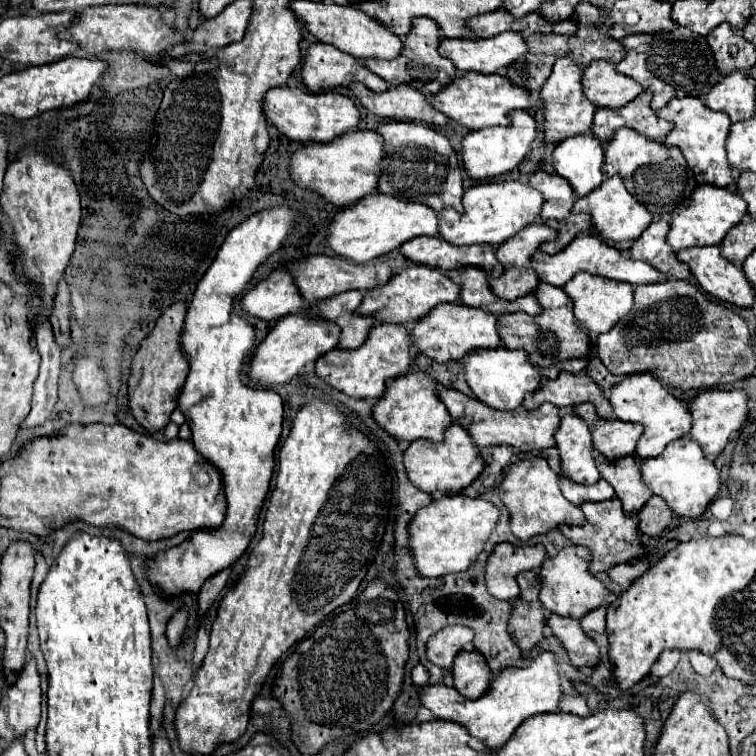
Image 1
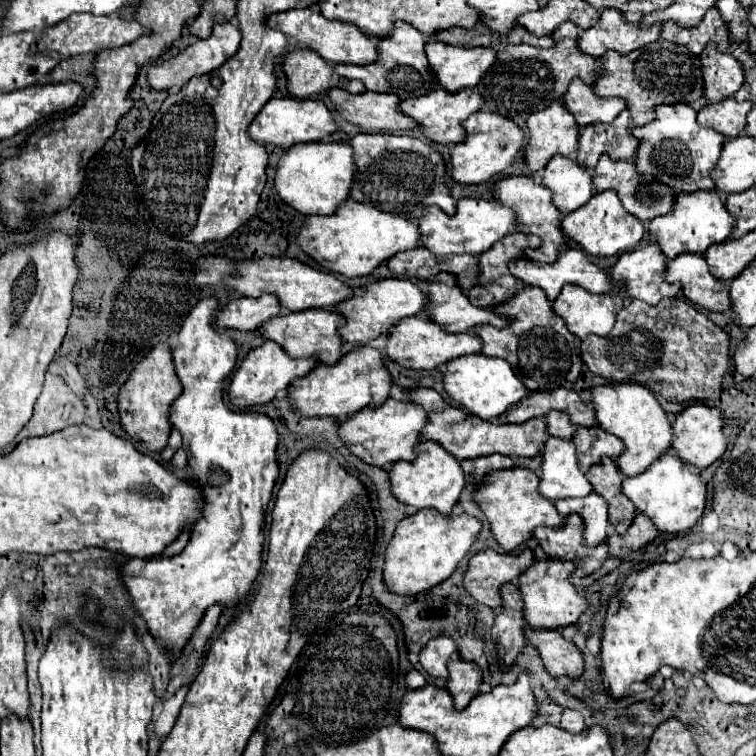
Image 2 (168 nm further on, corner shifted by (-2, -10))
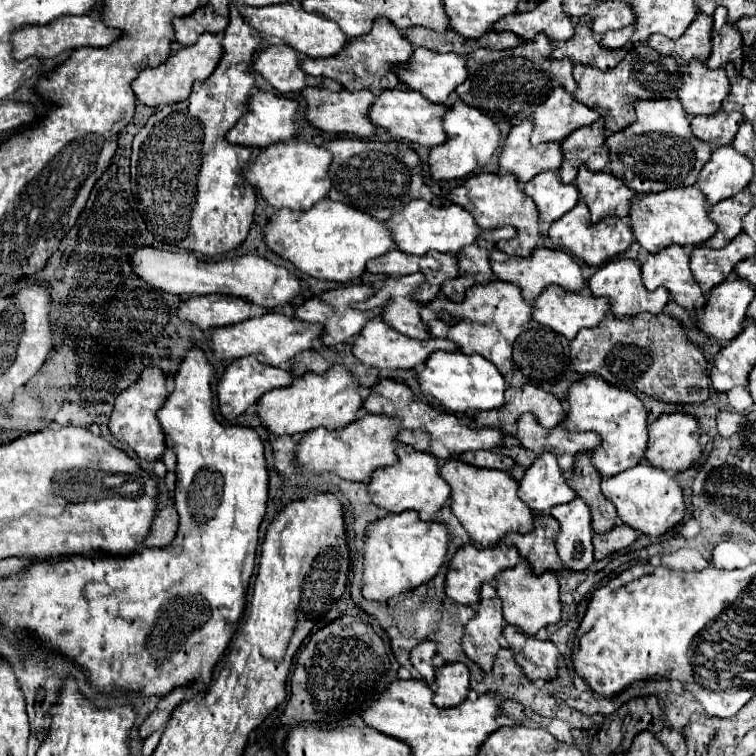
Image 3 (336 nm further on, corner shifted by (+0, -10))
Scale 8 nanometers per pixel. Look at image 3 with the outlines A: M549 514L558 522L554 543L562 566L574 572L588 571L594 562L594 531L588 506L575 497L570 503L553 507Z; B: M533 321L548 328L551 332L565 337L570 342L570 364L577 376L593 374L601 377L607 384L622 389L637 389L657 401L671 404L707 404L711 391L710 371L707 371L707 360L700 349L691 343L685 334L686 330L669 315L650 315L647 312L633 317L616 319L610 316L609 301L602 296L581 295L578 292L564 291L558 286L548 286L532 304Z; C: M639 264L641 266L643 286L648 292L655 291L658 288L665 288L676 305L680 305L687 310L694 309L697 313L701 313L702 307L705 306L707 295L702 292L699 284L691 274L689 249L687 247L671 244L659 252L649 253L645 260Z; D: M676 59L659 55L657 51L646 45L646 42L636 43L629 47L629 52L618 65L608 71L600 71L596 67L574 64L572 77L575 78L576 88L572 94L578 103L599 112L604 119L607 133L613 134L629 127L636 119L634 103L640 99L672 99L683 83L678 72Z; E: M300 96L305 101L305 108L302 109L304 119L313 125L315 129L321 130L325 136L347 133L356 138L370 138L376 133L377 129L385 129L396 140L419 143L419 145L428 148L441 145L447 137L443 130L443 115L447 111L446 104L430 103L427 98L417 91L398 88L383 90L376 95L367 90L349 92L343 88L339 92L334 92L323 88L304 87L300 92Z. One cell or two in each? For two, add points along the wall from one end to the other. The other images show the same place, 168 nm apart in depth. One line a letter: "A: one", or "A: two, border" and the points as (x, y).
A: one
B: two, border (608, 315), (594, 326), (582, 328), (569, 341)
C: one
D: one
E: two, border (377, 95), (370, 104), (367, 118), (378, 128)

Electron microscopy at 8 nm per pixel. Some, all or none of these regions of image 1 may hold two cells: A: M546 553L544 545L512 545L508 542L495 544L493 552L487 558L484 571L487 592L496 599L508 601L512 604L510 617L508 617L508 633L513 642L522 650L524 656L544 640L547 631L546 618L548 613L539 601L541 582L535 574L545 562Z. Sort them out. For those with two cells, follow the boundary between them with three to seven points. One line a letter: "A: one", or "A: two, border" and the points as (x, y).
A: two, border (534, 573), (531, 570), (524, 570), (514, 578), (519, 592), (511, 603)

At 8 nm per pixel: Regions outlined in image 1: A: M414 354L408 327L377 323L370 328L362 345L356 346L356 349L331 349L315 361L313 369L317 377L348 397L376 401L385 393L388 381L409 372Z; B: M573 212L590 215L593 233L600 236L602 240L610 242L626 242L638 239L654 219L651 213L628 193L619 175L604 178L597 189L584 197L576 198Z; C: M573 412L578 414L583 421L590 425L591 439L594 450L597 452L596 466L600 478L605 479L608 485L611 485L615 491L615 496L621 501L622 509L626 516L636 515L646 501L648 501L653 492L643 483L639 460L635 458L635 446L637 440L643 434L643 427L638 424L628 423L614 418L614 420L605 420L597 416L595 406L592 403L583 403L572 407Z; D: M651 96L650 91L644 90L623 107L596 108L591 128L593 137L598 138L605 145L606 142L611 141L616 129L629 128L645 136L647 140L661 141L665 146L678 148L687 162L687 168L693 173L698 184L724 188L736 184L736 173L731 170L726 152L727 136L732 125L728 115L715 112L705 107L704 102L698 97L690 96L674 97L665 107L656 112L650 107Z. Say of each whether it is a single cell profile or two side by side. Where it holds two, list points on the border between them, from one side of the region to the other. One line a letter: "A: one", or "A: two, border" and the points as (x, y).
A: one
B: one
C: two, border (599, 456), (608, 459), (627, 455), (633, 456)
D: two, border (655, 113), (666, 119), (673, 126), (661, 141)

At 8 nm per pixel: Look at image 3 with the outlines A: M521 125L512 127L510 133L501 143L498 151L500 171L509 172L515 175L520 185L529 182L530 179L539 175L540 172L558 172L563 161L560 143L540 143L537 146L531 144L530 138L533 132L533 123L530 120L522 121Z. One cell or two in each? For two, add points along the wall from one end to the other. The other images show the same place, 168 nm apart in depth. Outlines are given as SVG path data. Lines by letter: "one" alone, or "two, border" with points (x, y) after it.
A: one

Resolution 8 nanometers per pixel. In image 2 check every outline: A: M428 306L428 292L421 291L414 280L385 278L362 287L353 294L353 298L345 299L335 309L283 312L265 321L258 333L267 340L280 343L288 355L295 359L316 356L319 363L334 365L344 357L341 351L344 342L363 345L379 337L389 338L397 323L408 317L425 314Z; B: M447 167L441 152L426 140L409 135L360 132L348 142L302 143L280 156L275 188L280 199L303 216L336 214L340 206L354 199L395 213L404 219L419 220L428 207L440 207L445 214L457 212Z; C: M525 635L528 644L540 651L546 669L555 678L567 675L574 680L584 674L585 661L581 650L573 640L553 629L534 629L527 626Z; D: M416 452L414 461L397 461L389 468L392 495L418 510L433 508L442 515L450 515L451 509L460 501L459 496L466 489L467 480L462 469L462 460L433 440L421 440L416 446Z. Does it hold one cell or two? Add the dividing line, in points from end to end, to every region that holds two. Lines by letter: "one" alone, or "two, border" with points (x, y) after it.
A: two, border (334, 309), (339, 311), (345, 320), (339, 329), (339, 335), (344, 341)
B: two, border (348, 141), (354, 151), (356, 165), (355, 181), (351, 188), (352, 197)
C: one
D: one

